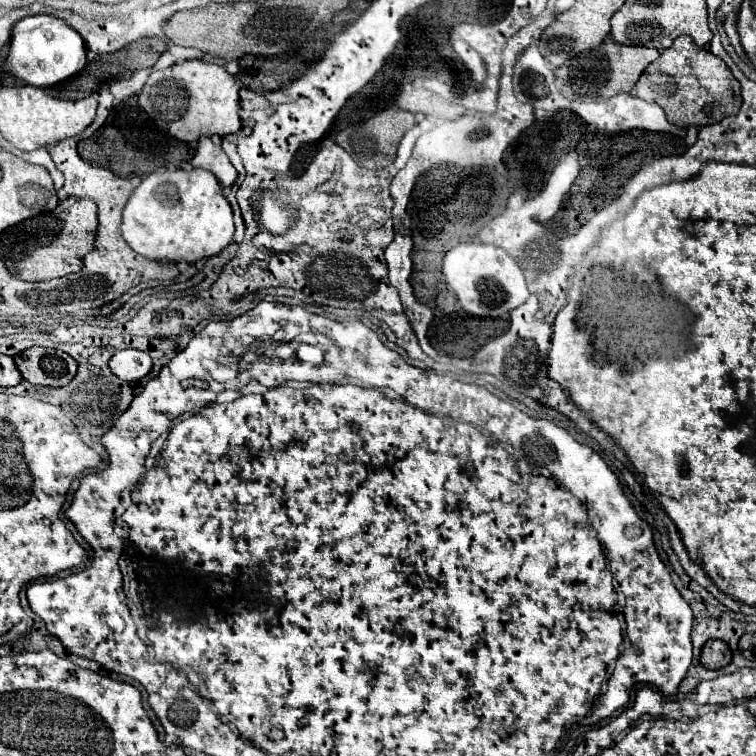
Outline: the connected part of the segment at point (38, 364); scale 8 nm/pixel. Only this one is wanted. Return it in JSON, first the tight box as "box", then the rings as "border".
{"box":[13,347,77,387],"border":[[[31,347],[13,359],[23,379],[33,385],[63,387],[77,373],[77,361],[71,355],[55,349]]]}

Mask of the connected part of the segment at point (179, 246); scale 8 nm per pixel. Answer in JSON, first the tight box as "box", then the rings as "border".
{"box":[119,169,235,263],"border":[[[175,169],[151,173],[141,181],[123,209],[119,231],[125,243],[145,259],[195,263],[225,249],[233,239],[235,225],[231,205],[211,171]]]}

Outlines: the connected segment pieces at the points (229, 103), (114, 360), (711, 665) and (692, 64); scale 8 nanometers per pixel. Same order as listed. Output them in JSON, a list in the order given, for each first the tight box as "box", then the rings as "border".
[{"box":[139,59,241,143],"border":[[[191,59],[165,71],[153,71],[139,95],[139,107],[161,131],[183,143],[193,143],[203,135],[225,137],[241,129],[239,89],[235,77],[221,65]]]},{"box":[109,349,153,381],"border":[[[135,349],[117,351],[109,361],[109,369],[123,381],[143,379],[151,371],[151,365],[153,365],[151,357],[143,351],[135,351]]]},{"box":[701,639,731,669],"border":[[[713,639],[713,641],[707,641],[703,645],[703,651],[701,651],[701,665],[705,669],[721,669],[725,667],[727,663],[731,661],[731,651],[727,647],[727,643],[719,641],[719,639]]]},{"box":[635,35,741,127],"border":[[[687,35],[677,37],[657,61],[653,61],[635,85],[637,97],[665,109],[669,123],[677,127],[705,127],[735,115],[741,107],[741,87],[723,59],[697,47]]]}]

